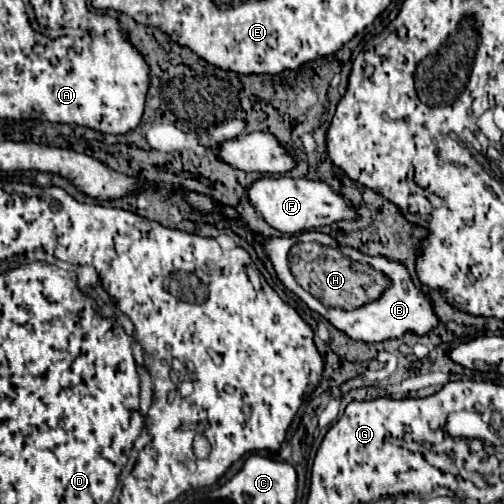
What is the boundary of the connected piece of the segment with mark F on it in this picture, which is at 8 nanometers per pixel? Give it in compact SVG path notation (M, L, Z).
M258 178L248 190L248 200L256 208L258 214L276 230L284 234L298 234L302 230L312 230L318 226L326 226L344 218L356 218L356 210L344 200L344 196L336 194L328 184L316 180L300 180L300 178Z

